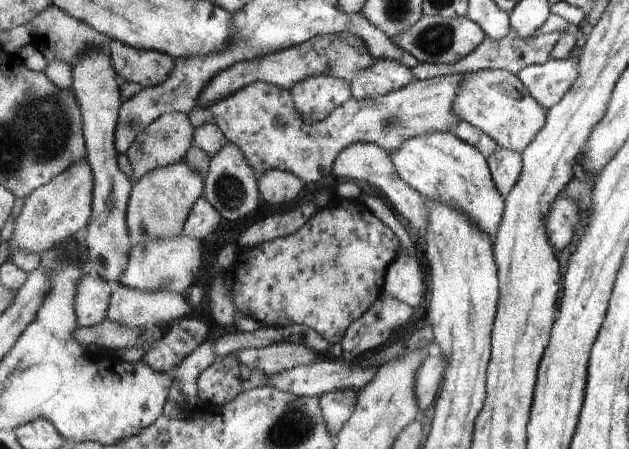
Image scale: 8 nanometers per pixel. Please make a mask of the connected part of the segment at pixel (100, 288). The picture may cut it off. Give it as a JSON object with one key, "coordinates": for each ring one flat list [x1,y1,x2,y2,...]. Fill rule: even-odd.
{"coordinates":[[86,275,76,293,77,327,94,327,106,323,112,293,111,283,102,277]]}

